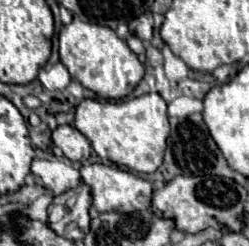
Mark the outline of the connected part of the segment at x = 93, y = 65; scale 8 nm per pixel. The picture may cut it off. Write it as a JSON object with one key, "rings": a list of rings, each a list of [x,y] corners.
{"rings":[[[73,18],[69,26],[65,26],[59,34],[59,56],[71,78],[81,82],[81,86],[93,90],[97,96],[105,100],[121,100],[127,98],[135,86],[143,78],[143,64],[129,50],[127,42],[121,40],[111,28],[89,24],[79,18]]]}

